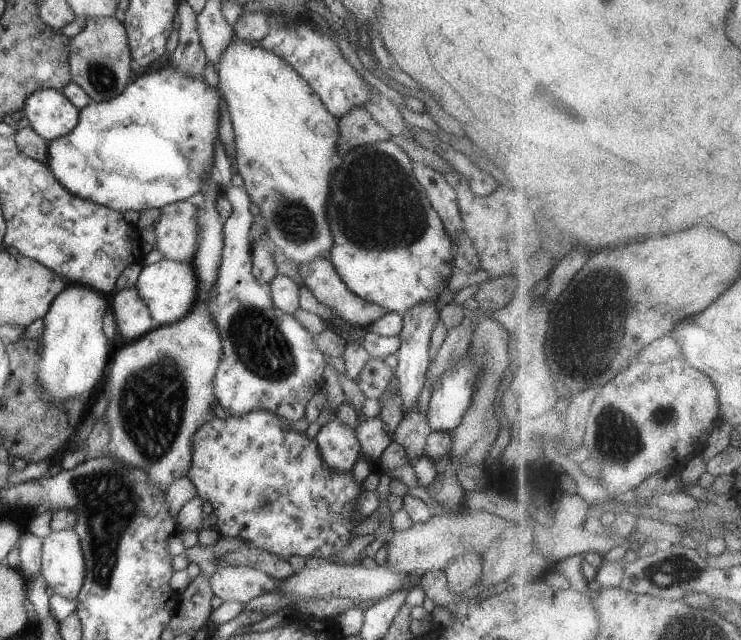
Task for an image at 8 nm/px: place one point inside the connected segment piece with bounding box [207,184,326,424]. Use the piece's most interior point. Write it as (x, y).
(270, 361)

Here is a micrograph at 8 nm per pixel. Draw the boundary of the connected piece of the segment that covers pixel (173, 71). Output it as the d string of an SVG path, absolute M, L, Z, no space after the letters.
M172 64L166 66L166 68L160 68L160 70L149 71L147 74L143 73L142 76L134 77L130 84L124 89L124 92L112 100L102 101L101 103L92 101L84 108L81 108L79 110L79 119L76 128L71 130L66 136L49 141L45 163L56 177L56 180L60 182L70 194L108 207L109 209L114 209L122 214L132 211L140 214L147 208L161 209L166 205L185 201L186 198L190 198L190 196L194 196L196 192L202 190L203 182L206 181L209 176L216 175L214 146L216 146L216 140L219 138L218 119L220 118L221 100L222 97L219 95L219 90L216 89L216 87L210 87L206 84L203 76L202 78L190 76Z

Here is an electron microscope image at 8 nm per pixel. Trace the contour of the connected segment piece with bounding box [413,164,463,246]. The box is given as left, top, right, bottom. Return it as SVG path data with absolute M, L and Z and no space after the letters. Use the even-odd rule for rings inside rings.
M414 164L413 173L418 182L425 188L426 196L432 208L440 216L440 220L442 220L442 224L454 246L457 236L463 232L463 220L457 205L456 192L442 174L429 166Z

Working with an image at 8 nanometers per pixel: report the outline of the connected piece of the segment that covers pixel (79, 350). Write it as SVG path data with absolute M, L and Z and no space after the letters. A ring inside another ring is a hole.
M73 283L66 286L54 298L48 312L43 316L44 332L42 338L37 340L41 342L41 356L37 375L39 376L39 385L55 407L63 405L68 399L87 396L103 375L104 367L108 362L108 339L103 329L103 318L109 308L106 300L106 296L102 293L90 287Z

